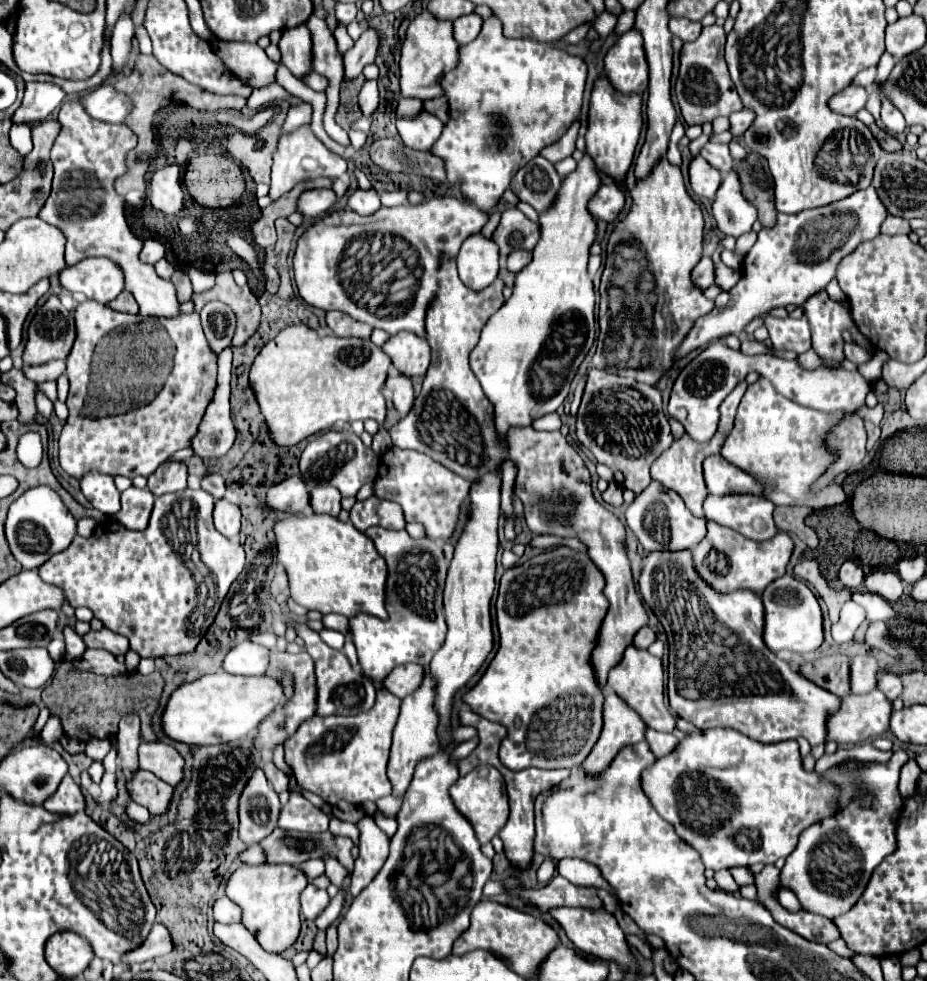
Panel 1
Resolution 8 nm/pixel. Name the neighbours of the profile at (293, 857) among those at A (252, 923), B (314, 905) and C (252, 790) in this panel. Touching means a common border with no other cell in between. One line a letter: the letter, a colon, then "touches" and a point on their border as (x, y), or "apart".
A: touches (282, 863)
B: apart
C: touches (268, 835)

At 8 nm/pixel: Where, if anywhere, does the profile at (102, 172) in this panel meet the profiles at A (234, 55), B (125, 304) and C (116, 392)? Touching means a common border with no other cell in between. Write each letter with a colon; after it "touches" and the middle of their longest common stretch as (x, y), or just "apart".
A: apart
B: touches (134, 299)
C: touches (158, 317)

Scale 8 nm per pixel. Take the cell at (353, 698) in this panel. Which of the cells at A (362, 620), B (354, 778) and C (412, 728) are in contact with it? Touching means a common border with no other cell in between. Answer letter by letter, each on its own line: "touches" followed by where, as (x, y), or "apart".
A: touches (367, 677)
B: touches (354, 714)
C: apart

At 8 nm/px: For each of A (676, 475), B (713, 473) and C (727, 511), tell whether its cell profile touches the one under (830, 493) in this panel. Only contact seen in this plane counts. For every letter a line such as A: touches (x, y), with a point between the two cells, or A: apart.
A: touches (734, 418)
B: touches (743, 470)
C: touches (769, 499)

